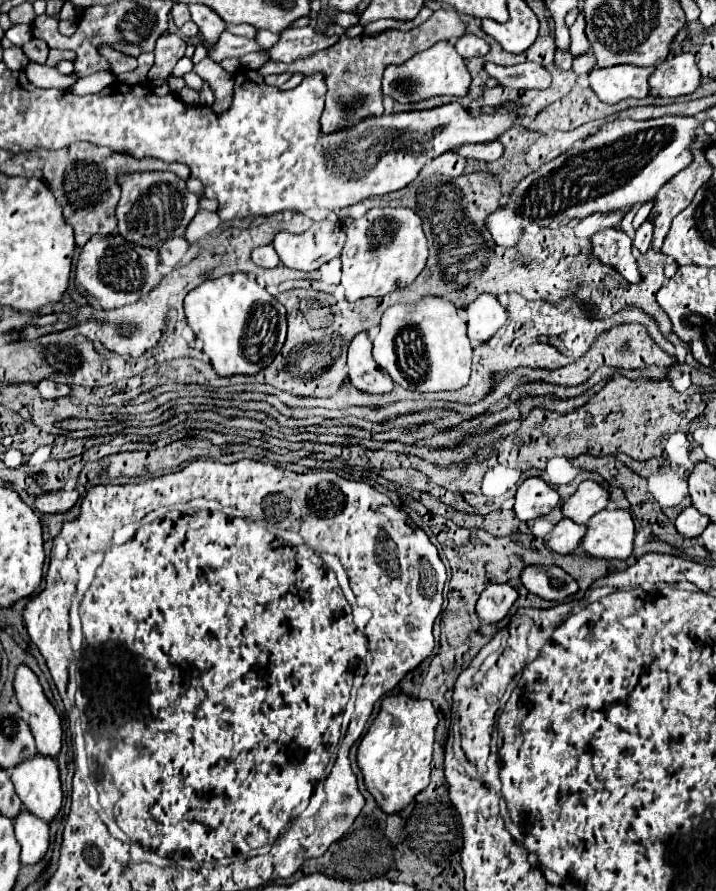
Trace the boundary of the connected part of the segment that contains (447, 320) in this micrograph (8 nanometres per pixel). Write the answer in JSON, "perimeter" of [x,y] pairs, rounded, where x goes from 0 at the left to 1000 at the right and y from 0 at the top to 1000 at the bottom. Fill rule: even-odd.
{"perimeter":[[[591,334],[582,341],[552,341],[538,348],[529,375],[521,382],[521,400],[529,413],[566,438],[635,440],[655,429],[658,386],[644,350],[622,334]]]}

